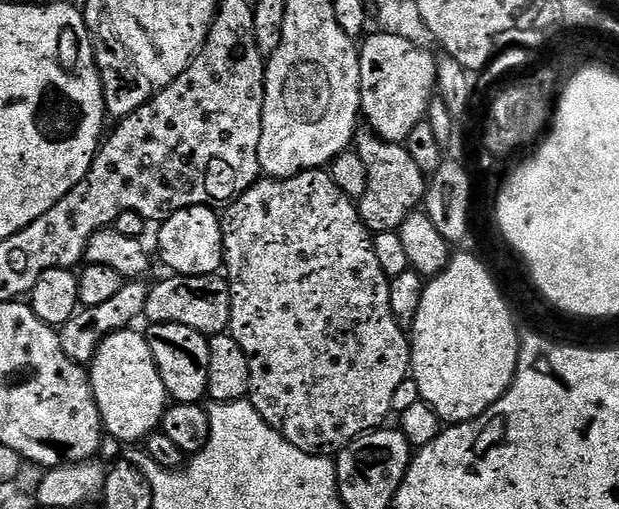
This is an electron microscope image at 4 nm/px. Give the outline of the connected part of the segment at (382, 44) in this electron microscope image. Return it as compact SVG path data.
M374 31L374 36L364 37L365 45L360 45L361 61L359 62L359 78L361 79L361 116L367 123L368 131L387 144L404 144L407 134L415 130L419 121L426 119L430 101L435 96L437 83L438 57L432 56L429 48L420 48L405 38L395 34Z

